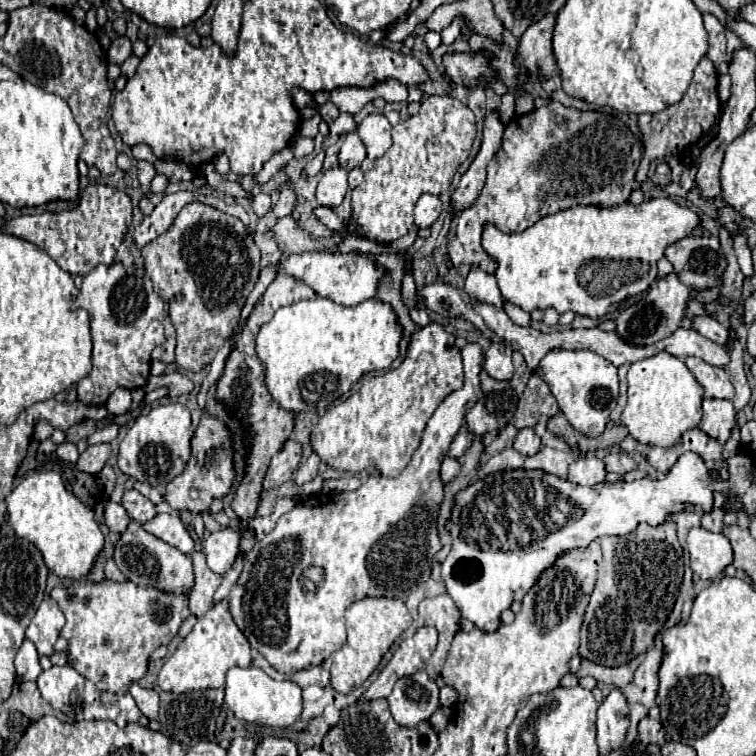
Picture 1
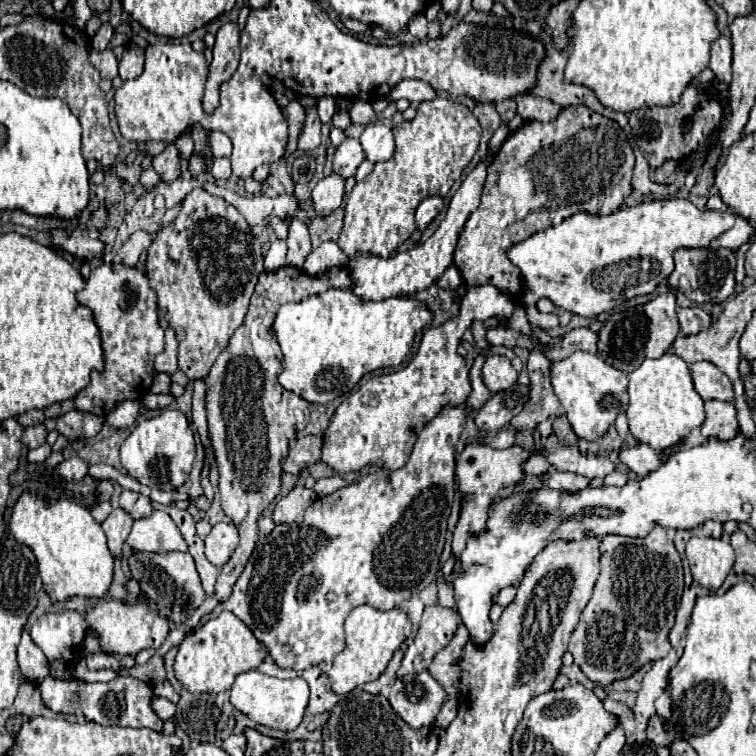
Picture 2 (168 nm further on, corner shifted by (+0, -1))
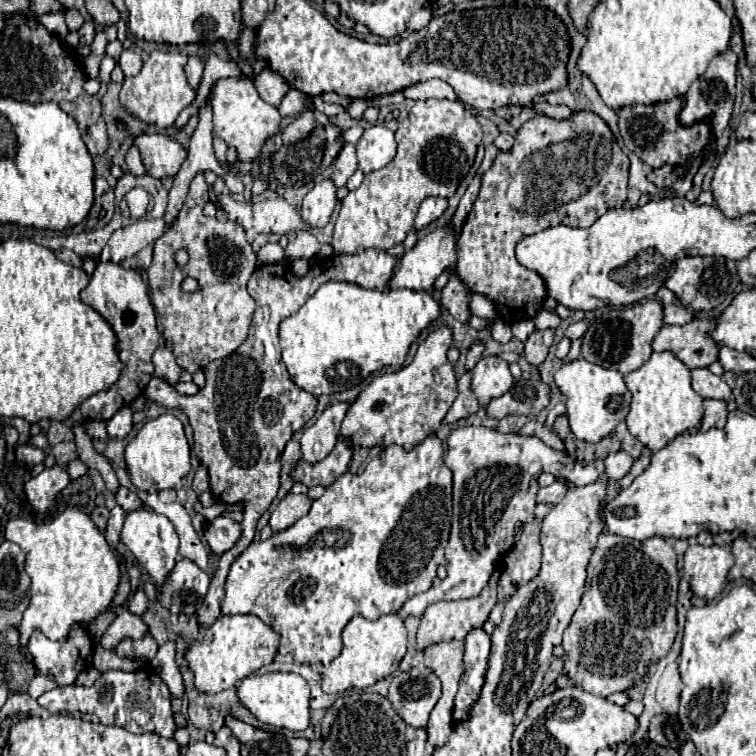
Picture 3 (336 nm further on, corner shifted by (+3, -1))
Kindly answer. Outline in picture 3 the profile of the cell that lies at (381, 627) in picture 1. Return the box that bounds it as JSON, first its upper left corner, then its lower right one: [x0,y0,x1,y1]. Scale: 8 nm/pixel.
[322,614,408,694]

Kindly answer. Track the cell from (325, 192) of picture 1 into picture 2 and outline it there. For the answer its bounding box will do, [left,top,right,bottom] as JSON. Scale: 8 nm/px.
[311,174,345,216]

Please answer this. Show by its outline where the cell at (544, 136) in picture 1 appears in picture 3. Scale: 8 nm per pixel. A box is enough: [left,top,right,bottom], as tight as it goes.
[456,112,628,324]

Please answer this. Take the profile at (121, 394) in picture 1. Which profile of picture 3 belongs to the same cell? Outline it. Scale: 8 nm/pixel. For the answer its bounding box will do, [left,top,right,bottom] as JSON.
[106,406,132,440]

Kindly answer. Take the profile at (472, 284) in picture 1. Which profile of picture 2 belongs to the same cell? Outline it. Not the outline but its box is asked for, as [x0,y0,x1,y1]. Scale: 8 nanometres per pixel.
[321,284,515,474]

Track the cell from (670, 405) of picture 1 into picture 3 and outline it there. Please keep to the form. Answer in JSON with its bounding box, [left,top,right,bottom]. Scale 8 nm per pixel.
[624,352,704,452]

